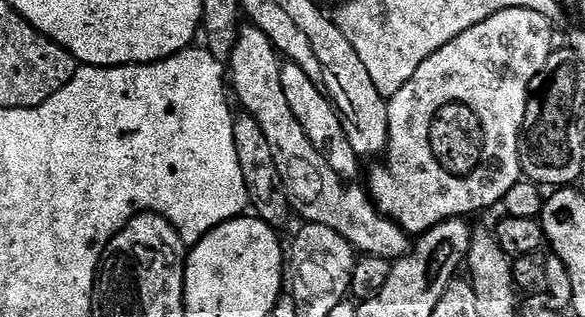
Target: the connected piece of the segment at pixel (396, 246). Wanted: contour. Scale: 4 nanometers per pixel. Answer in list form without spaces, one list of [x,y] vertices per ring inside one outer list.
[[[246,25],[239,30],[228,60],[228,79],[233,94],[235,91],[242,102],[241,110],[252,116],[260,129],[264,129],[264,137],[268,137],[272,157],[276,157],[276,169],[280,169],[280,181],[284,181],[284,193],[288,193],[291,212],[306,223],[324,225],[340,233],[340,237],[363,256],[375,255],[391,261],[402,258],[410,252],[411,236],[399,223],[393,223],[379,211],[365,186],[350,187],[354,185],[342,180],[325,154],[312,145],[308,133],[304,133],[300,121],[296,121],[288,97],[284,97],[284,85],[280,81],[282,65],[279,51],[260,28]]]

